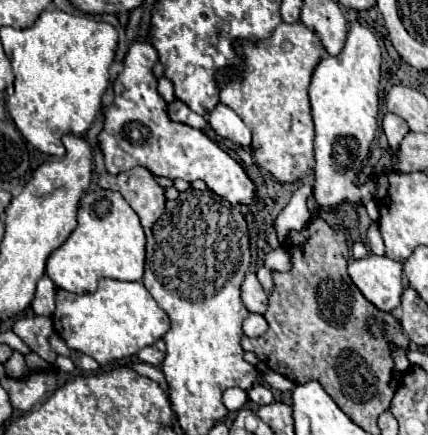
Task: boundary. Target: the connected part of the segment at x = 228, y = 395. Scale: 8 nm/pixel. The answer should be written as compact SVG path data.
M238 387L230 388L224 393L224 405L226 405L226 409L230 409L230 411L242 409L242 407L246 405L247 400L247 391Z

